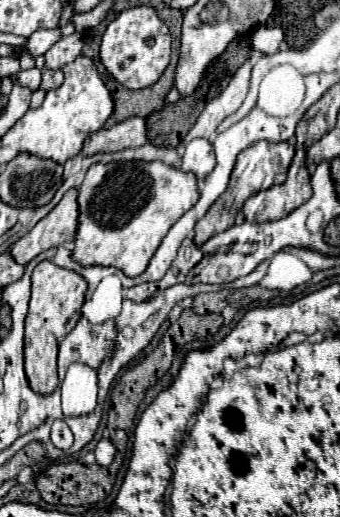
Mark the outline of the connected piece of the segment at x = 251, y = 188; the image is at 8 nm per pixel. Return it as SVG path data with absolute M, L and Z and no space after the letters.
M259 141L251 147L247 147L245 151L239 153L235 169L231 173L231 181L227 191L211 205L211 209L207 211L207 215L203 219L197 221L195 225L195 245L201 247L207 239L211 239L213 235L233 227L237 213L241 211L243 203L255 195L261 189L267 189L271 185L281 185L287 179L287 169L291 165L291 159L295 155L295 149L289 143L269 143L269 141Z

